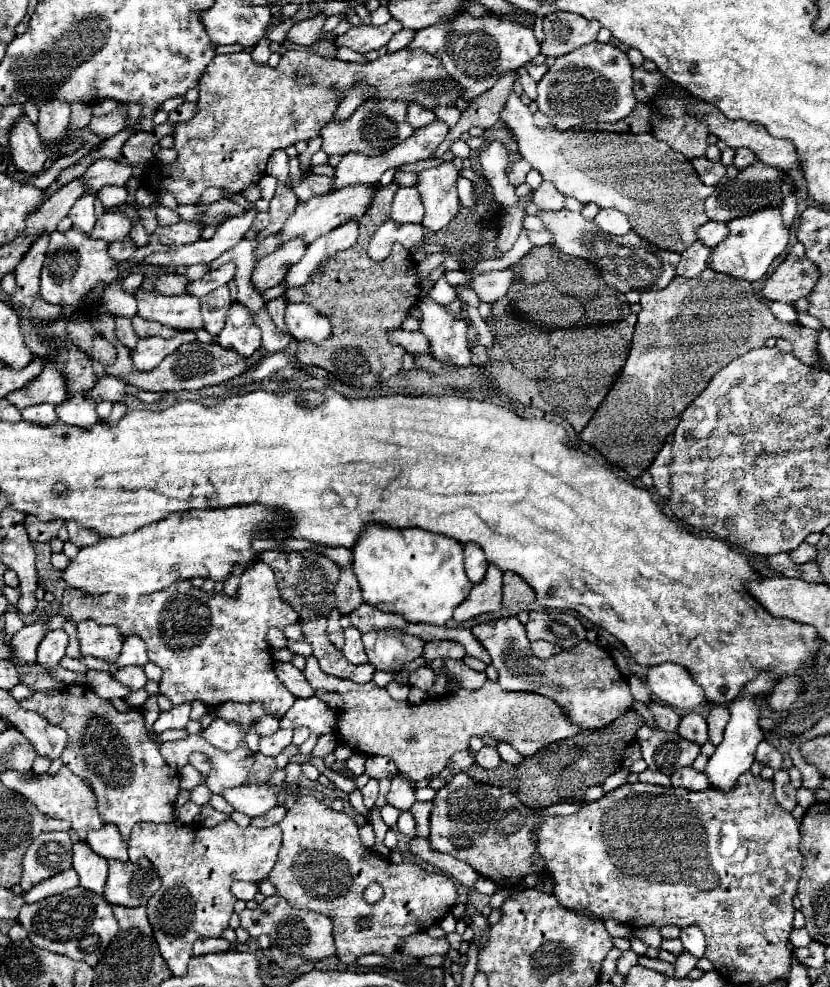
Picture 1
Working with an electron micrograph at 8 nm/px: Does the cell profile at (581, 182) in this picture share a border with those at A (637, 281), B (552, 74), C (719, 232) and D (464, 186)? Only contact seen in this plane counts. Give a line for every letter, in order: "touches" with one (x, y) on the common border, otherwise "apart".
A: touches (653, 243)
B: touches (565, 129)
C: touches (699, 227)
D: apart

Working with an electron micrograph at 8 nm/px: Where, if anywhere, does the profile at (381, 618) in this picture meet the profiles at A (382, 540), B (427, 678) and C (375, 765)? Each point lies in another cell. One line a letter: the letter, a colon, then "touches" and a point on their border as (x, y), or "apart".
A: touches (387, 611)
B: apart
C: apart

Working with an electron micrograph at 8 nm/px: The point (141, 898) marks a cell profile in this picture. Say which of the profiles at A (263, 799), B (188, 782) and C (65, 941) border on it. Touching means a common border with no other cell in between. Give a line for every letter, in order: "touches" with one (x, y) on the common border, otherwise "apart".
A: apart
B: apart
C: touches (107, 900)

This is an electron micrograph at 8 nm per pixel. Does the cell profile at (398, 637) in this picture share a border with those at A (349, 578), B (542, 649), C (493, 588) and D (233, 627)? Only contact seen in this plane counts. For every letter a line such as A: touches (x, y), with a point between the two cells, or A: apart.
A: apart
B: apart
C: apart
D: apart

